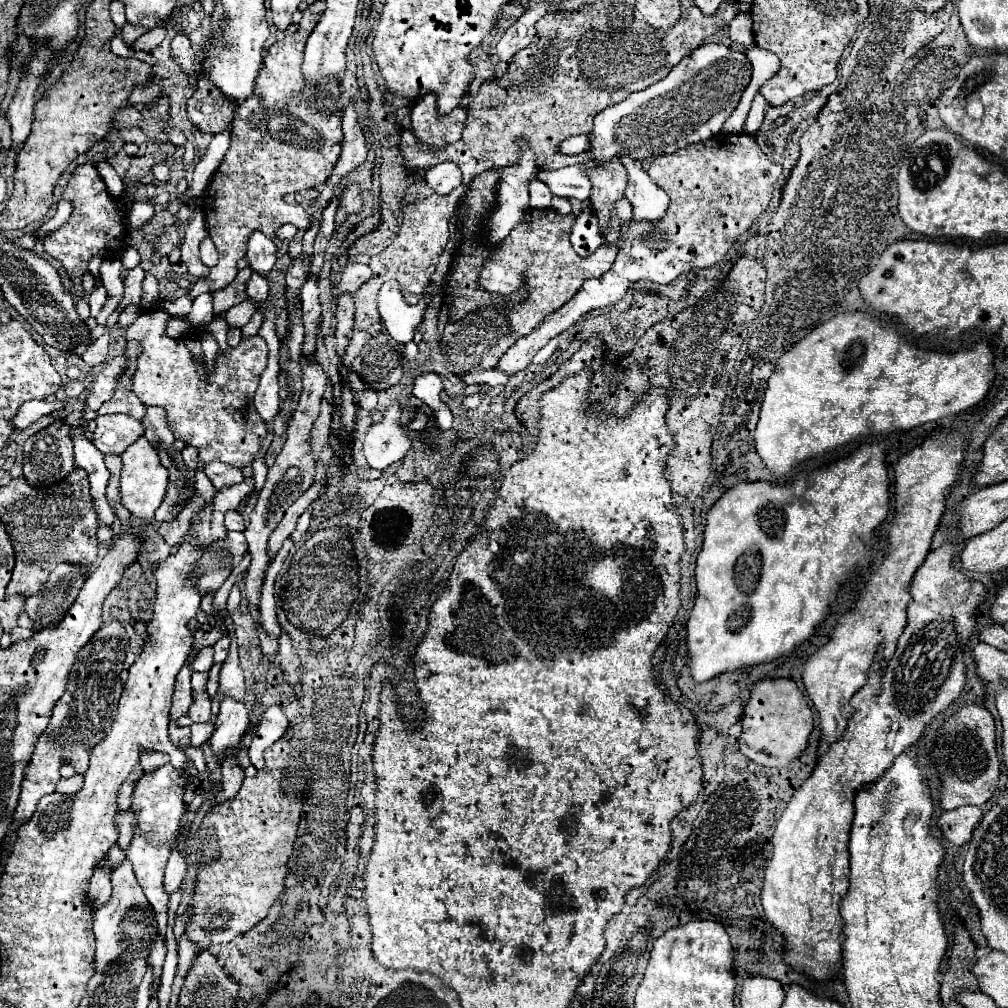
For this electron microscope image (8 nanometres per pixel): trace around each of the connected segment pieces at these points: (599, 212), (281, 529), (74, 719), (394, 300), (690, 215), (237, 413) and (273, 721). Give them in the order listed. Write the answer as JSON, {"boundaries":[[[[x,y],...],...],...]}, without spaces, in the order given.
{"boundaries":[[[[612,158],[596,166],[596,172],[598,176],[590,176],[592,180],[590,202],[600,224],[600,234],[606,236],[610,214],[614,210],[614,202],[620,196],[624,196],[624,168],[618,158]]],[[[314,482],[288,510],[286,510],[286,514],[284,514],[284,518],[282,518],[282,522],[278,524],[278,528],[270,534],[270,540],[268,540],[268,554],[270,554],[270,558],[274,558],[276,556],[276,552],[280,550],[280,546],[282,546],[282,542],[294,532],[294,528],[296,528],[296,522],[298,522],[298,518],[310,508],[310,504],[312,502],[316,502],[318,498],[320,498],[320,490],[322,490],[322,482]]],[[[112,618],[110,622],[102,624],[102,628],[88,640],[88,644],[78,654],[70,672],[66,692],[56,702],[50,724],[40,734],[30,764],[26,766],[22,792],[14,812],[14,818],[18,822],[28,822],[32,812],[36,810],[38,800],[44,794],[54,792],[54,784],[60,780],[58,770],[62,764],[74,764],[77,772],[81,773],[88,770],[90,752],[100,742],[100,736],[108,730],[108,724],[112,724],[112,716],[116,714],[116,704],[122,694],[122,682],[118,674],[122,672],[126,650],[128,634],[124,626],[116,618]]],[[[396,280],[386,282],[380,288],[378,294],[378,312],[380,312],[380,322],[384,324],[386,332],[396,340],[396,342],[410,342],[414,336],[414,328],[422,322],[425,307],[432,292],[429,289],[424,291],[424,295],[416,306],[410,306],[404,296],[400,284]]],[[[720,132],[720,136],[690,144],[680,152],[652,158],[648,176],[670,198],[666,214],[656,220],[656,224],[636,220],[624,224],[620,230],[614,266],[604,276],[586,280],[580,292],[568,300],[564,308],[558,308],[552,312],[552,316],[546,316],[544,322],[538,324],[528,336],[520,338],[512,348],[508,348],[496,368],[506,374],[524,370],[532,362],[534,354],[552,338],[574,326],[586,312],[600,306],[612,306],[622,300],[624,290],[638,280],[668,284],[682,272],[692,268],[710,268],[720,262],[730,246],[742,234],[746,234],[768,208],[780,174],[782,166],[770,162],[750,134]]],[[[150,310],[142,312],[136,322],[126,330],[128,338],[136,338],[142,342],[142,354],[138,358],[138,368],[132,378],[132,390],[136,396],[148,404],[148,406],[162,406],[168,412],[168,424],[174,432],[174,436],[184,440],[186,444],[198,448],[200,460],[202,462],[226,462],[238,468],[250,466],[254,456],[260,450],[260,442],[266,436],[266,424],[260,420],[260,416],[254,410],[254,392],[258,388],[260,374],[266,368],[266,356],[268,350],[264,350],[264,338],[254,336],[254,338],[242,338],[238,348],[230,348],[230,354],[218,354],[216,364],[214,364],[214,374],[208,374],[208,380],[200,380],[200,376],[194,370],[194,364],[190,360],[190,352],[186,348],[186,340],[170,338],[166,336],[166,322],[168,314],[160,310]]],[[[270,706],[264,710],[260,726],[252,734],[252,742],[248,748],[248,758],[252,766],[264,764],[264,750],[270,748],[274,742],[278,742],[284,736],[284,728],[288,726],[288,720],[280,706]]]]}

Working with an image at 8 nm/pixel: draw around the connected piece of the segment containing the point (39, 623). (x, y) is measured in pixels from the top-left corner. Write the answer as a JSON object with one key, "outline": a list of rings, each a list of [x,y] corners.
{"outline":[[[58,564],[52,570],[40,594],[24,602],[26,614],[36,624],[34,632],[52,628],[66,616],[86,578],[88,568],[76,568],[76,564]]]}

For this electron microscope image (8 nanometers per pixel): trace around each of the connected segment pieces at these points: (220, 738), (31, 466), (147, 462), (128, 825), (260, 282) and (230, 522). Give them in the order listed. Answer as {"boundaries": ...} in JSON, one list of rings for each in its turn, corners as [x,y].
{"boundaries":[[[[224,696],[220,702],[220,714],[218,714],[216,724],[214,724],[216,730],[210,738],[216,760],[222,762],[226,748],[240,742],[248,724],[250,724],[250,712],[246,708],[246,702]]],[[[56,420],[52,426],[40,430],[38,434],[30,436],[24,442],[24,462],[22,462],[22,476],[34,488],[46,488],[48,484],[64,480],[74,470],[74,448],[68,436],[70,426],[64,420]]],[[[142,436],[138,438],[132,446],[126,448],[122,454],[122,478],[120,478],[120,494],[122,494],[122,504],[130,510],[132,516],[140,518],[146,524],[154,522],[154,512],[162,504],[164,494],[168,486],[168,472],[160,464],[156,450],[150,446],[150,442]]],[[[126,810],[120,814],[118,818],[118,824],[120,824],[120,838],[118,838],[118,846],[120,850],[124,852],[134,836],[134,826],[136,826],[136,814],[134,810]]],[[[254,272],[252,278],[250,278],[250,282],[248,282],[246,292],[248,292],[248,296],[252,300],[256,300],[260,306],[264,306],[266,296],[268,296],[268,278],[264,278],[258,272]]],[[[228,512],[226,514],[226,528],[228,531],[243,532],[246,529],[246,522],[238,512]]]]}

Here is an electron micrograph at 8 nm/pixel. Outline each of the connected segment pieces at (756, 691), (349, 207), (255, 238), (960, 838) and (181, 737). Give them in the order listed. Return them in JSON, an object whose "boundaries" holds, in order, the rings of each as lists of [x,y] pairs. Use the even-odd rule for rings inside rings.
{"boundaries":[[[[762,678],[754,684],[742,712],[742,734],[738,736],[738,750],[752,762],[762,766],[782,768],[796,760],[812,732],[812,710],[808,708],[802,692],[792,680]]],[[[360,184],[346,186],[346,190],[340,196],[340,208],[338,208],[338,214],[336,214],[336,232],[346,222],[346,218],[350,214],[360,212],[362,206],[364,206],[364,202],[362,202],[362,196],[360,196]]],[[[254,232],[248,240],[248,252],[254,252],[254,256],[276,256],[276,246],[262,232]]],[[[960,806],[950,812],[942,812],[938,818],[938,828],[944,838],[954,846],[964,846],[972,838],[974,826],[980,822],[982,810],[978,806]]],[[[170,724],[170,740],[180,750],[184,750],[186,746],[190,746],[190,728],[180,728],[176,724]]]]}

